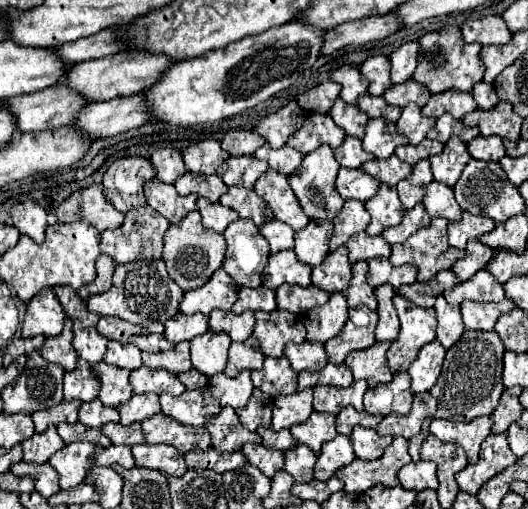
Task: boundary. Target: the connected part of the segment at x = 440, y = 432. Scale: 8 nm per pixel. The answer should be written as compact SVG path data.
M480 416L468 424L456 424L456 422L434 418L430 424L430 434L440 438L442 442L452 442L452 444L462 446L466 450L468 462L476 464L480 444L490 434L490 426L492 426L490 416Z

